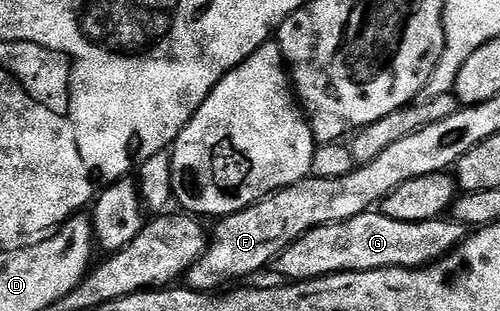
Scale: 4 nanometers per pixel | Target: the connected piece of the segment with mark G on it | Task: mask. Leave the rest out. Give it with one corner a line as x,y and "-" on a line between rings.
383,211
363,212
346,222
318,226
298,242
286,246
274,261
274,269
284,282
313,280
339,272
365,272
383,268
424,268
441,260
466,239
465,225
451,218
426,222
398,222

